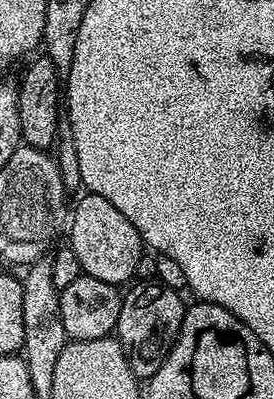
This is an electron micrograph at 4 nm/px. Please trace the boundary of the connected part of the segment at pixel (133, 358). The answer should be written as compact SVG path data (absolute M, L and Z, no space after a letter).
M137 282L128 291L121 298L115 339L123 346L123 354L138 381L148 382L159 370L159 366L163 366L179 334L179 326L183 326L187 304L181 301L182 293L160 282Z

